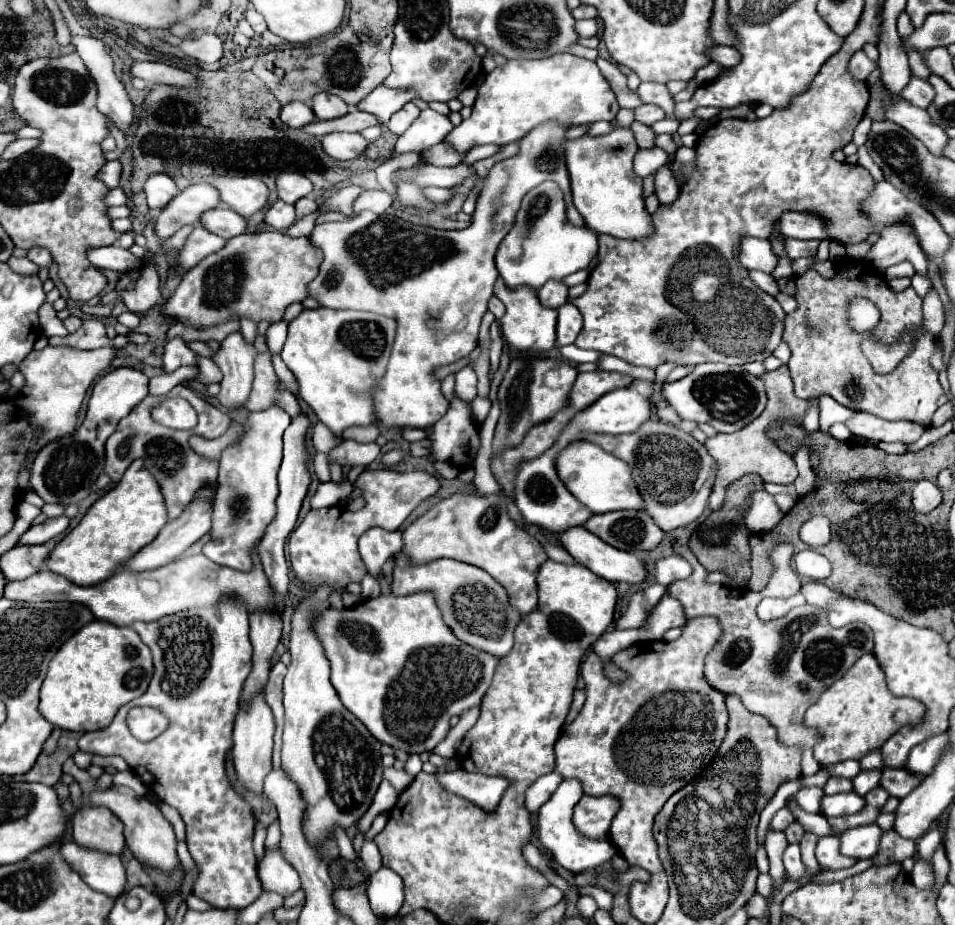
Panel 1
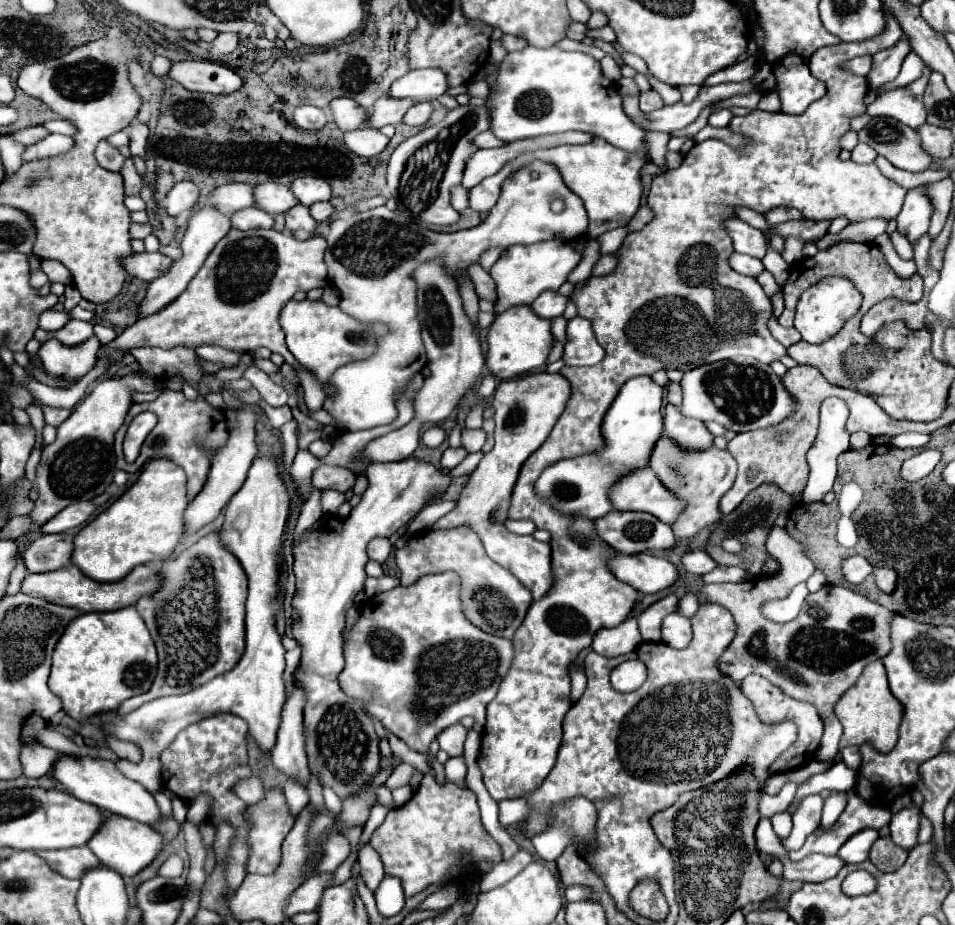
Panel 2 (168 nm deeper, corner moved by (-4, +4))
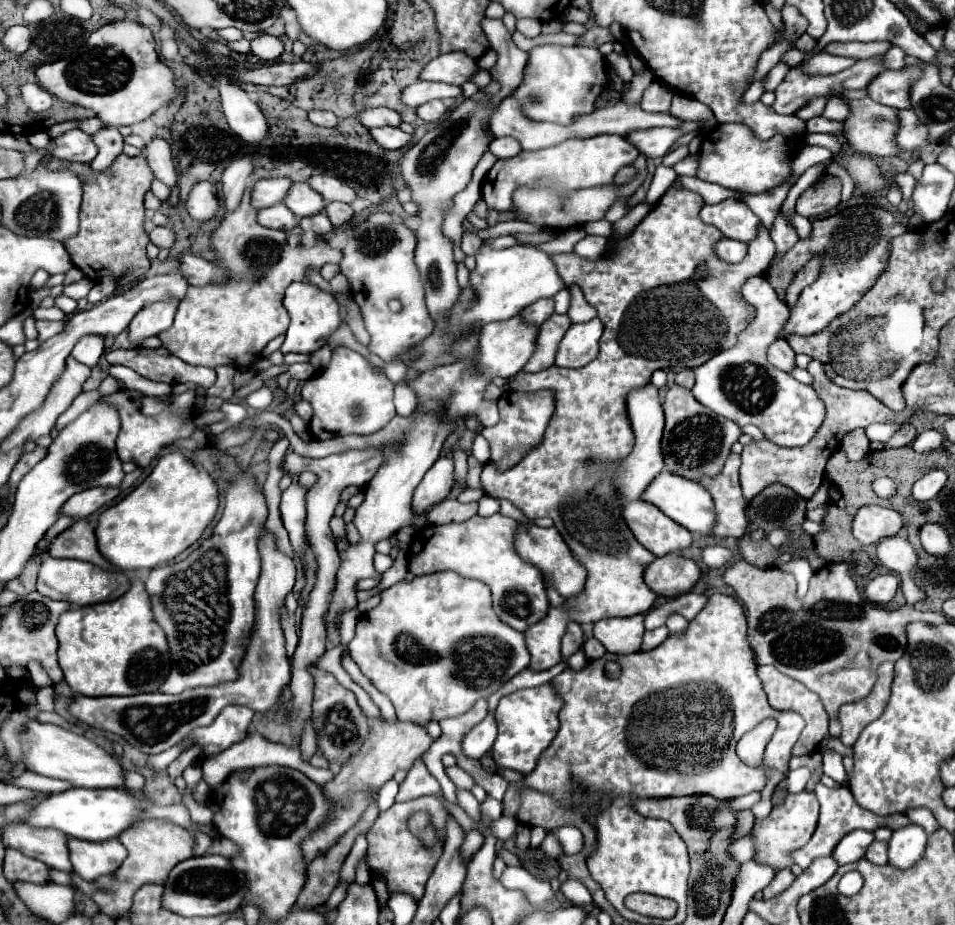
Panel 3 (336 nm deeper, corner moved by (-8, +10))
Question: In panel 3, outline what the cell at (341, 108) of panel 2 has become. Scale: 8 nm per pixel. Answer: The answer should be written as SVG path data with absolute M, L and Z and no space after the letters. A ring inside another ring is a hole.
M378 107L378 109L368 109L364 113L358 115L358 121L364 125L364 127L384 127L384 125L392 125L392 127L398 127L402 123L400 115L394 111L394 109L386 109L386 107Z

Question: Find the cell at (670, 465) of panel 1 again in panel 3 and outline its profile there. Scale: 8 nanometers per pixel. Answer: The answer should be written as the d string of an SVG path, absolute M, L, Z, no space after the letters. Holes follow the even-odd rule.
M732 453L718 477L714 479L706 477L700 481L710 491L716 503L718 521L714 527L714 535L718 537L742 539L748 529L748 517L746 517L748 501L744 499L738 483L738 469L740 469L740 455Z

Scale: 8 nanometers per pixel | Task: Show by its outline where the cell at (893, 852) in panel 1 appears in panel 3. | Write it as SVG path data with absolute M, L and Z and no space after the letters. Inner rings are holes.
M874 841L868 851L866 851L866 859L874 865L886 865L888 863L888 855L886 855L886 847L888 843L882 843L882 841Z

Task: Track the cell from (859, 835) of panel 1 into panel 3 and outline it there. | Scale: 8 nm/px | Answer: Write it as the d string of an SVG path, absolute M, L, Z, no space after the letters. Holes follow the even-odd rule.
M852 831L846 837L842 837L842 841L834 847L832 857L836 859L838 865L846 865L846 863L854 863L858 859L864 857L866 847L874 841L874 833L870 831Z

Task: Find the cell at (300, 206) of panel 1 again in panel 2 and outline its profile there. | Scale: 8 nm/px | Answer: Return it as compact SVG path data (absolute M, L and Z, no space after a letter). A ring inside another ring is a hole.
M318 201L318 203L310 205L310 215L312 215L316 221L328 221L332 213L334 213L334 207L332 207L328 201Z

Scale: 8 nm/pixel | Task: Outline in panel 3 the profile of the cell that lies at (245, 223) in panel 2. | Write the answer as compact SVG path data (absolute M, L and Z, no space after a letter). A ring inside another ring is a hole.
M274 205L274 207L266 207L260 209L258 213L258 223L270 229L282 229L282 231L292 231L294 227L300 225L300 217L290 213L290 209L286 205Z

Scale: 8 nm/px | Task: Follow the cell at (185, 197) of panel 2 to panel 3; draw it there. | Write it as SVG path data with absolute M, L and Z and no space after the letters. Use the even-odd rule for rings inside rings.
M208 181L196 183L194 189L188 195L186 209L192 215L192 219L196 219L196 221L210 221L210 219L214 219L216 213L220 211L218 189L214 187L214 193L212 193L212 183L208 183Z

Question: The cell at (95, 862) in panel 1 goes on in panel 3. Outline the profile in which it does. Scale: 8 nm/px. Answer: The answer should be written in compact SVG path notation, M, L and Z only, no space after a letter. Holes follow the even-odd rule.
M28 823L6 825L2 829L2 843L32 859L40 859L48 867L60 871L72 871L72 863L68 859L68 845L66 835L54 829L38 829L28 827Z

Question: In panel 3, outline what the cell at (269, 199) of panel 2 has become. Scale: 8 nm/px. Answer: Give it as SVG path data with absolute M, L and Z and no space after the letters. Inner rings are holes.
M294 183L284 199L284 205L298 217L318 215L326 209L326 201L322 199L322 195L308 187L308 183Z

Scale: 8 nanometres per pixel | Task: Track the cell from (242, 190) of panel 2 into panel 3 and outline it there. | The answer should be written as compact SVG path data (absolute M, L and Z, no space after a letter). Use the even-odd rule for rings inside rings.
M288 177L256 181L254 187L252 187L252 205L256 209L262 209L262 207L272 207L272 205L282 203L282 199L286 197L292 183L294 181L288 179Z

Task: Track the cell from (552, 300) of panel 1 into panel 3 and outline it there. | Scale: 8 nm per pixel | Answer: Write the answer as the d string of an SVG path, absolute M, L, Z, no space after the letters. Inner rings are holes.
M538 299L538 303L532 303L526 307L520 317L526 325L542 325L550 315L554 313L554 301L552 299Z

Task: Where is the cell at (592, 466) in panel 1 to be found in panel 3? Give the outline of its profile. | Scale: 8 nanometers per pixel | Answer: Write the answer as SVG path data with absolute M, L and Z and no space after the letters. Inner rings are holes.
M662 471L646 489L646 493L642 495L642 499L646 499L648 503L656 505L658 509L662 509L662 513L666 513L670 519L674 519L676 523L680 523L682 527L686 527L692 533L702 533L702 535L712 535L714 523L716 523L716 511L714 511L714 501L708 495L708 491L690 479L678 477L674 473Z

